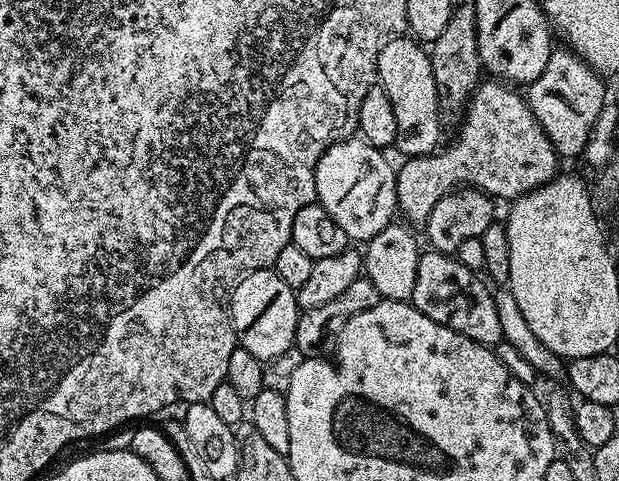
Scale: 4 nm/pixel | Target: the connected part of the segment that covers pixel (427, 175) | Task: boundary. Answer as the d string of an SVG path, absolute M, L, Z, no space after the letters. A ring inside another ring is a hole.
M489 78L479 83L464 108L463 119L456 129L457 137L449 145L446 143L444 147L434 152L432 156L410 156L404 161L405 165L402 168L396 169L397 212L405 215L404 219L410 225L424 226L429 221L431 210L435 210L435 202L439 202L439 198L462 186L477 188L498 201L512 202L518 196L551 182L553 177L558 175L557 152L529 108L528 99L517 92L520 91L516 87L496 78Z

